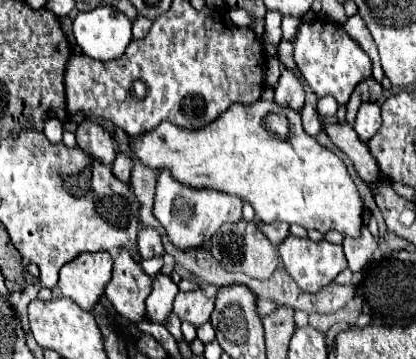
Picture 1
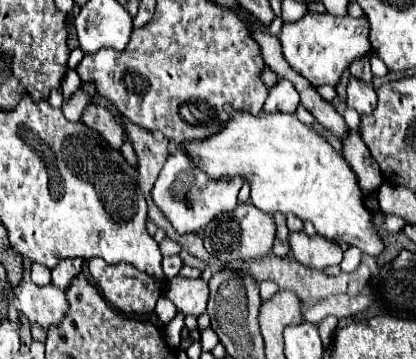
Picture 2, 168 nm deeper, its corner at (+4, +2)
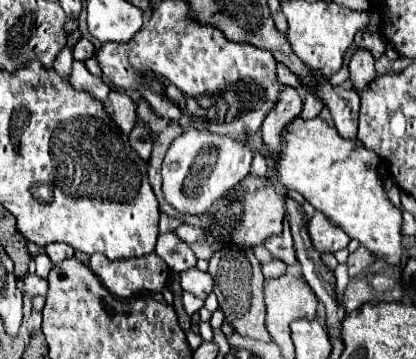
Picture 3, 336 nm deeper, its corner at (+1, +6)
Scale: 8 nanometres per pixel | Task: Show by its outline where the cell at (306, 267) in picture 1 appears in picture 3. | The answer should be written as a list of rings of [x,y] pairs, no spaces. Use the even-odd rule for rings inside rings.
[[[316,212],[314,218],[308,222],[308,234],[310,234],[312,246],[320,254],[326,254],[326,252],[334,254],[334,252],[346,248],[348,242],[350,242],[350,238],[344,234],[344,230],[330,224],[326,220],[326,216],[320,214],[320,212]]]

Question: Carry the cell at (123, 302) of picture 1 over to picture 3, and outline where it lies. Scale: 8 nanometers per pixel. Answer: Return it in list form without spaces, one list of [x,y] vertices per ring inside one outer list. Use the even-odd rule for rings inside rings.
[[[92,254],[90,268],[102,284],[122,300],[138,292],[162,292],[170,276],[166,262],[156,254],[114,262],[104,258],[104,254]]]

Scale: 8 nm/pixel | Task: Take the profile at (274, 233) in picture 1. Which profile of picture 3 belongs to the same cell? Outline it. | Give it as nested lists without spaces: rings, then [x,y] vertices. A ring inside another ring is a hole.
[[[284,220],[284,230],[278,236],[272,236],[264,242],[264,246],[270,250],[270,254],[282,262],[286,262],[288,266],[294,266],[296,260],[296,252],[294,252],[294,244],[292,244],[292,236],[290,236],[290,226]]]

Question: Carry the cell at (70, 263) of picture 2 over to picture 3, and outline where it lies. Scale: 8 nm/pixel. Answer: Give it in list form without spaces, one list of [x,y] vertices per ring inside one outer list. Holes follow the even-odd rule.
[[[56,242],[56,244],[48,244],[48,246],[46,246],[46,254],[50,256],[52,264],[58,266],[58,264],[64,262],[66,258],[72,258],[72,256],[74,256],[74,250],[72,250],[68,244]]]

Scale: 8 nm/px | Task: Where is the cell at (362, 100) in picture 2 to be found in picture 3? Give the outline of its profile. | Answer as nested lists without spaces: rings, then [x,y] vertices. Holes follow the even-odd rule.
[[[356,50],[348,62],[348,68],[350,68],[350,82],[358,94],[364,92],[368,88],[368,84],[376,78],[374,58],[366,50]]]

